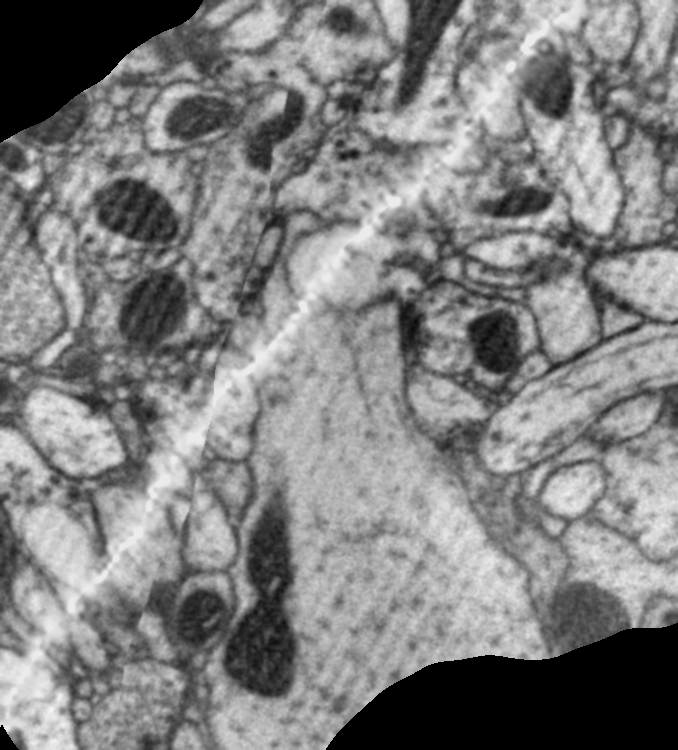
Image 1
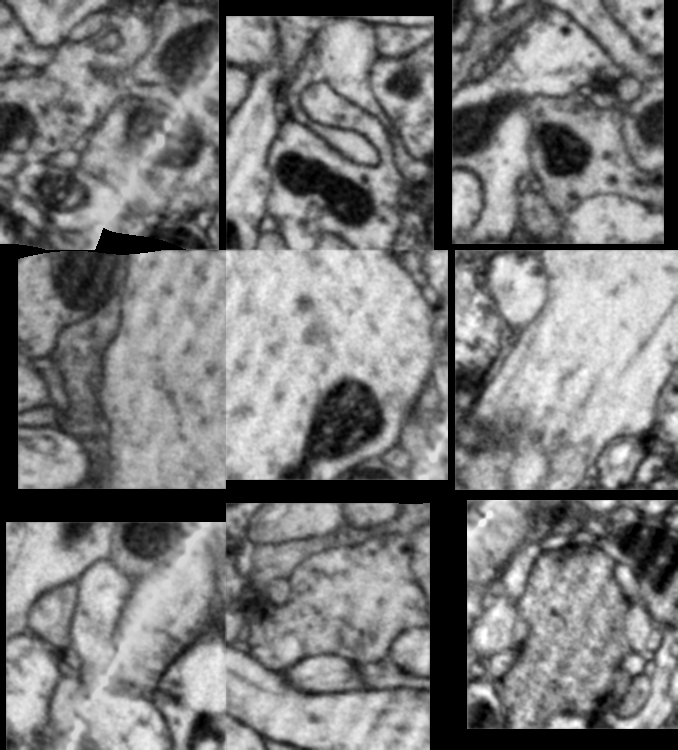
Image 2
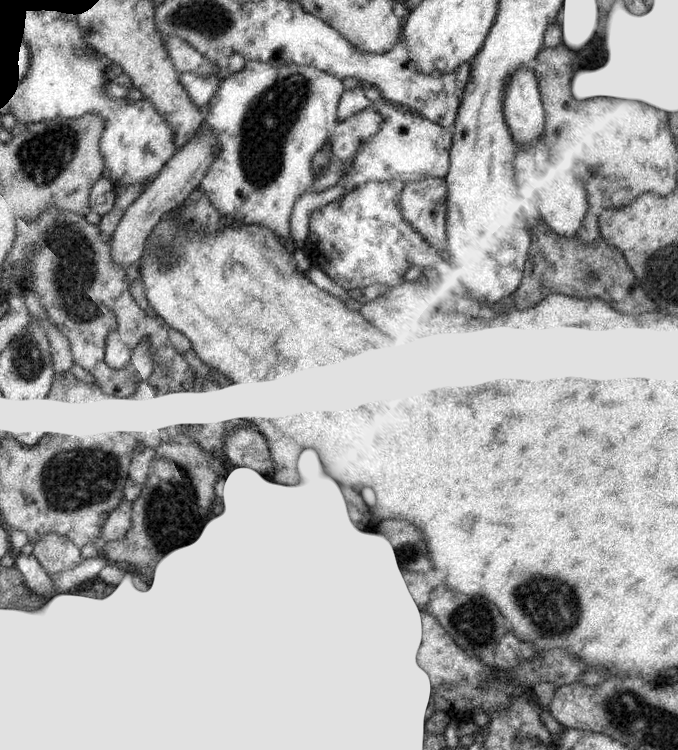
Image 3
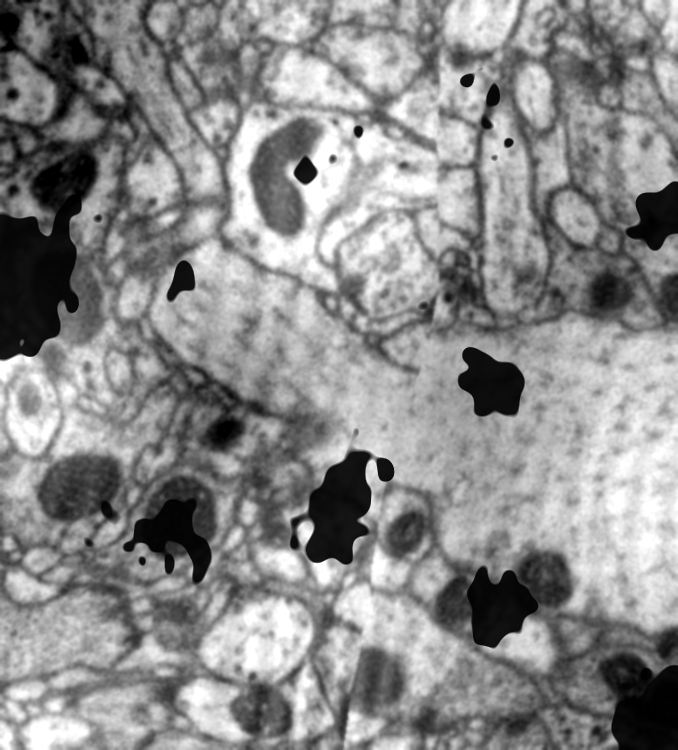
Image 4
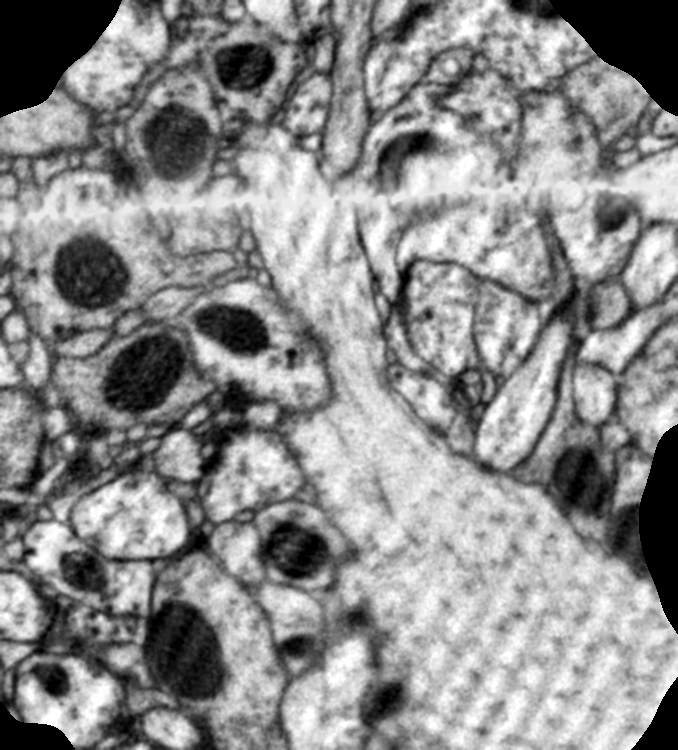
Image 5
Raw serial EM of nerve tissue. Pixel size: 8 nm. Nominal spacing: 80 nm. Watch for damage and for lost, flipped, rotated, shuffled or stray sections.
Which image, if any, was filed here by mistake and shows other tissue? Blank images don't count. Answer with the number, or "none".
none

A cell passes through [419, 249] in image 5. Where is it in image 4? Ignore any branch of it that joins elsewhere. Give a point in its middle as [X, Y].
[401, 175]

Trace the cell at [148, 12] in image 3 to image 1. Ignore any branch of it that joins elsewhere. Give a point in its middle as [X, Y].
[520, 6]

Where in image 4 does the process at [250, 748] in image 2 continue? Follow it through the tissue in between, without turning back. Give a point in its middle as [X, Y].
[483, 15]

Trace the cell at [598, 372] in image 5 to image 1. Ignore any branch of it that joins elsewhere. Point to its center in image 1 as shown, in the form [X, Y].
[572, 492]

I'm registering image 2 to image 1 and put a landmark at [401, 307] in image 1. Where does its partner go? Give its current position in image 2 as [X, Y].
[490, 384]

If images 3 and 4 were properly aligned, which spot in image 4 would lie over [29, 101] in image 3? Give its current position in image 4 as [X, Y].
[47, 136]

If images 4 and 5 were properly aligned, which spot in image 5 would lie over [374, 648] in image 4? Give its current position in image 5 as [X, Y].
[199, 626]

